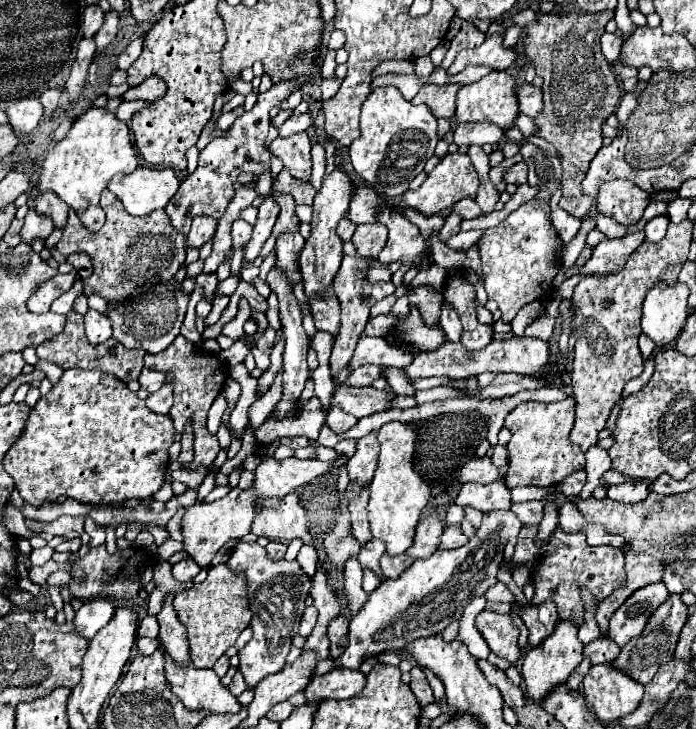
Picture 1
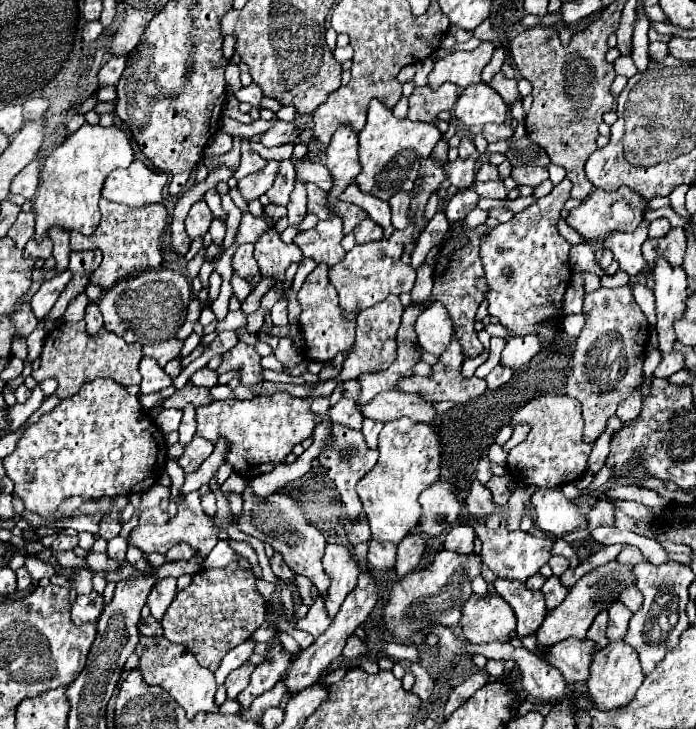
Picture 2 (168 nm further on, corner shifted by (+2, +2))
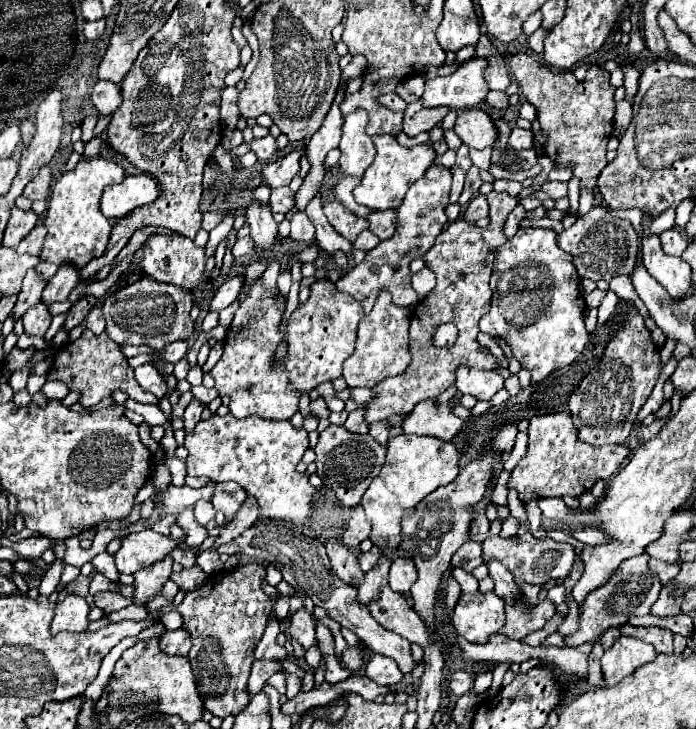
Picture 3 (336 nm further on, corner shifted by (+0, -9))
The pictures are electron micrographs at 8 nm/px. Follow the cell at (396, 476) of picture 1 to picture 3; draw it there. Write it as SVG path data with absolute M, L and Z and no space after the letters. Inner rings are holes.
M401 434L391 438L387 444L387 460L361 500L367 520L371 522L371 542L383 550L397 548L401 542L401 520L405 516L405 510L415 508L427 494L431 494L439 486L453 482L457 474L459 452L451 442L415 434Z

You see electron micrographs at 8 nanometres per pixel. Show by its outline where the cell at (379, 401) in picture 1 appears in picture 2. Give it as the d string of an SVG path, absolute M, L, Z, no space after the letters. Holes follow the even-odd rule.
M385 391L373 397L369 405L359 407L363 417L373 421L393 421L399 417L409 417L411 421L429 423L435 417L433 403L421 399L417 393L399 393L399 391Z

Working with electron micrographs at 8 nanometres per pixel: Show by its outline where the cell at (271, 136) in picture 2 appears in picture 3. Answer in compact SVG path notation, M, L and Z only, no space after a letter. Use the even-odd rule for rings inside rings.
M265 136L265 138L253 138L249 142L249 148L251 152L257 154L257 158L263 162L263 160L269 160L269 156L275 154L277 146L275 146L275 138L273 136Z

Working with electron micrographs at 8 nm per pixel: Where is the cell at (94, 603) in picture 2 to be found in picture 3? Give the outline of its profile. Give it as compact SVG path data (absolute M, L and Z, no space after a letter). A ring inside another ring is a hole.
M69 594L65 600L57 602L55 618L51 622L51 634L57 632L83 632L89 624L87 620L89 604L81 596Z

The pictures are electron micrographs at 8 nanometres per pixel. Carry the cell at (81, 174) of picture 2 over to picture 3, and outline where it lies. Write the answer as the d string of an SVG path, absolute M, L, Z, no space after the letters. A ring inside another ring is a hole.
M97 156L89 160L81 158L75 170L65 172L55 182L55 186L51 188L51 196L49 196L47 216L43 220L47 228L45 246L43 246L41 262L35 268L43 276L45 284L51 280L51 276L55 276L55 272L63 264L71 264L77 270L81 270L87 266L87 262L91 262L93 258L99 258L105 252L109 244L111 222L99 212L99 198L105 186L119 184L123 178L125 178L125 170L119 164Z

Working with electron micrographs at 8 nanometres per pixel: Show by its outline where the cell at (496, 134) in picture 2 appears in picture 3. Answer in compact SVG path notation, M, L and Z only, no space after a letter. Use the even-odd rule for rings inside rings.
M513 128L511 136L509 136L509 144L515 150L529 150L535 148L535 138L531 130L521 130L521 128Z

